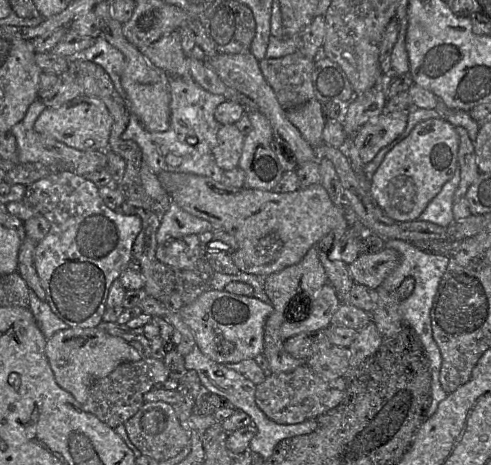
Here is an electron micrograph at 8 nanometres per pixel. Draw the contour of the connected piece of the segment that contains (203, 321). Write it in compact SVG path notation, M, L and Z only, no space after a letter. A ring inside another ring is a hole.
M207 289L191 304L183 305L179 314L191 329L201 352L217 363L227 364L254 359L263 353L264 326L272 311L271 303L253 296Z

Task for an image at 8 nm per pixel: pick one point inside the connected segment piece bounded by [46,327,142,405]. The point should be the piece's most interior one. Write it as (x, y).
(77, 356)

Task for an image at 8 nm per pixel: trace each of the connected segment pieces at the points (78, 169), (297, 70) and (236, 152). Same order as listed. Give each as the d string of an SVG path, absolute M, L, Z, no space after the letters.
M37 98L28 108L25 117L15 124L11 132L16 138L18 148L18 163L40 162L47 165L51 171L70 171L92 181L98 188L114 186L113 178L107 169L105 151L84 151L72 148L48 135L39 134L34 125L39 115L45 110L45 105Z
M300 51L259 62L260 70L273 89L281 107L288 111L315 98L312 84L314 60Z
M235 124L222 125L218 131L218 144L213 149L216 164L224 171L232 170L239 165L242 154L243 135Z

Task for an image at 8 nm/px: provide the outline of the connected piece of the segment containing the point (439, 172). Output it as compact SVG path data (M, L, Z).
M431 118L418 123L410 134L384 157L369 182L373 201L389 218L408 222L417 220L458 166L459 136L444 118Z

